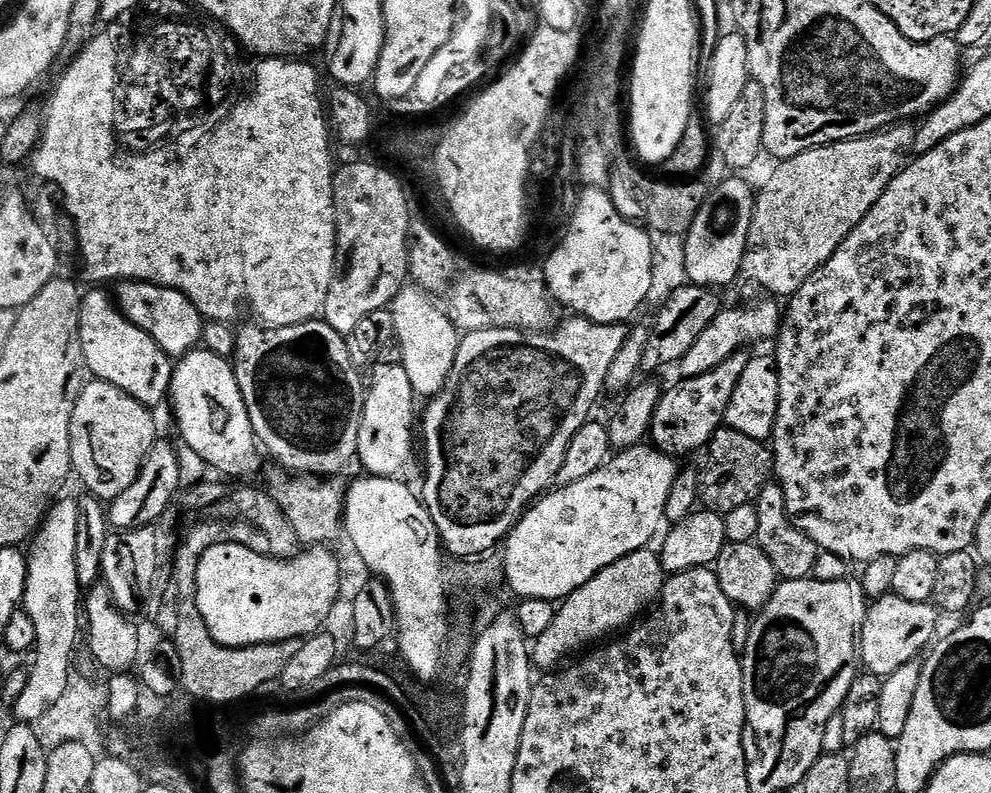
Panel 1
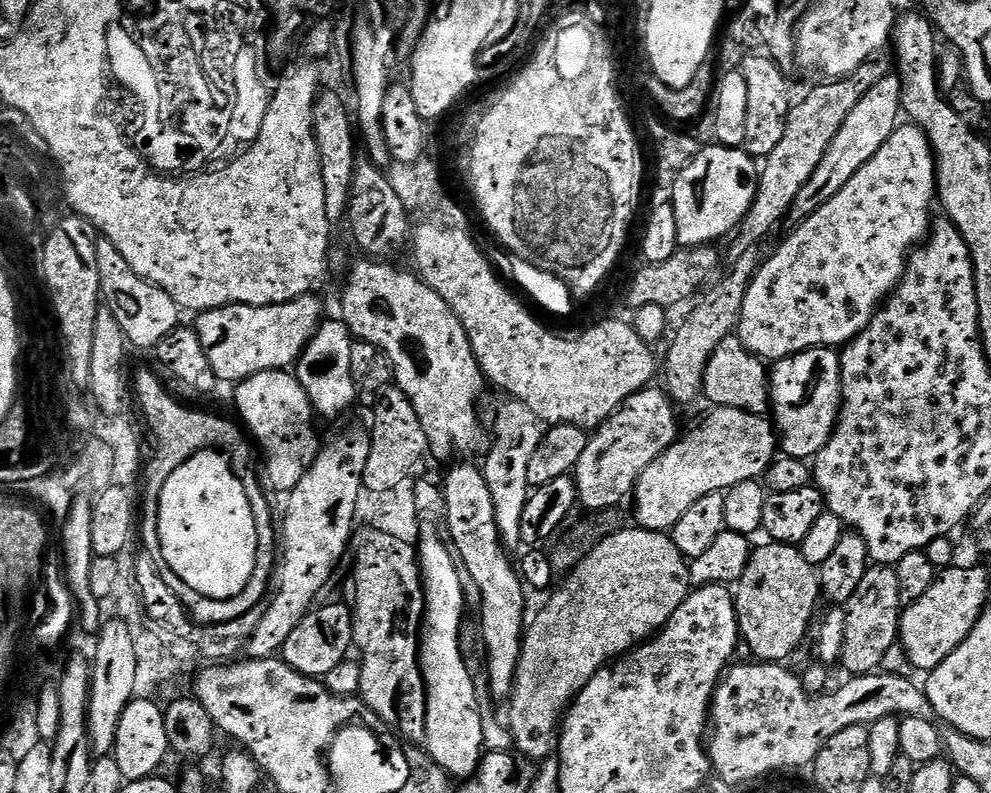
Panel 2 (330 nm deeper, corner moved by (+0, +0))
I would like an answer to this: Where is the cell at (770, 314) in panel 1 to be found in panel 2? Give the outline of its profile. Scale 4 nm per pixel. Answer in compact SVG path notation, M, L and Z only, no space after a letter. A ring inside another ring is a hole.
M911 122L901 123L895 130L894 134L890 134L890 138L886 138L886 142L882 146L882 150L878 150L876 154L852 178L850 178L850 182L846 182L846 186L842 186L842 190L838 190L838 194L834 194L834 198L830 198L828 202L826 202L823 206L821 206L818 211L814 214L810 214L805 220L799 221L795 225L796 229L793 230L792 236L788 236L784 241L781 242L780 245L776 248L776 253L773 254L772 257L765 259L763 263L761 263L760 268L756 271L756 277L750 282L750 286L746 290L746 298L742 302L742 314L740 315L740 326L738 329L738 335L740 337L740 341L742 342L742 346L746 346L746 350L750 350L755 356L759 356L761 360L765 362L775 362L777 360L781 360L782 358L786 358L787 356L793 356L794 354L798 354L799 352L805 352L808 348L834 348L839 349L841 346L849 344L851 340L855 338L862 330L866 330L866 326L872 319L874 318L874 314L876 313L877 308L880 307L881 304L884 303L885 300L891 296L893 289L896 288L896 285L899 284L900 280L904 277L904 265L908 262L908 257L910 253L927 237L930 231L930 225L933 223L934 215L932 216L932 204L934 208L934 201L937 199L936 194L936 157L932 155L932 147L930 146L930 142L926 138L926 134L922 131L921 128L916 127L915 124Z

